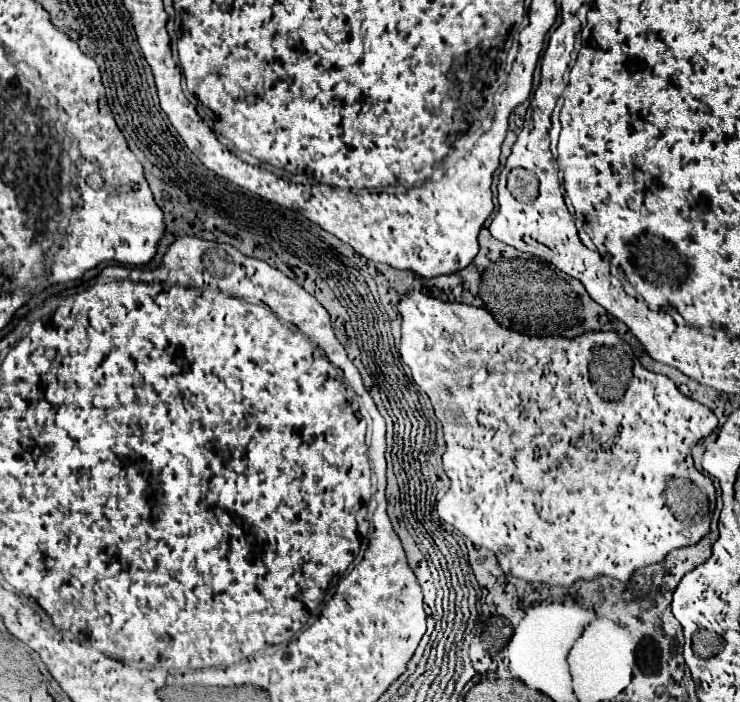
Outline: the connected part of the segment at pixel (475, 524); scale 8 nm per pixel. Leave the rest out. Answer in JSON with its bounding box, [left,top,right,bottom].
[397,291,717,587]

